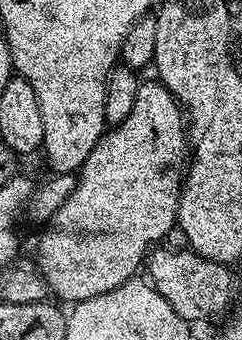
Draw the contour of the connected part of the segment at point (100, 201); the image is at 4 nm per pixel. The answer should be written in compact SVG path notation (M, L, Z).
M150 78L140 82L137 101L133 101L129 117L104 130L97 145L93 145L93 153L89 153L77 172L72 195L42 228L37 266L47 283L48 292L56 295L56 300L64 299L67 305L109 293L109 289L117 289L117 285L136 278L138 271L135 270L144 266L152 248L162 244L177 225L179 198L189 163L187 121L173 93L169 93L158 78Z

